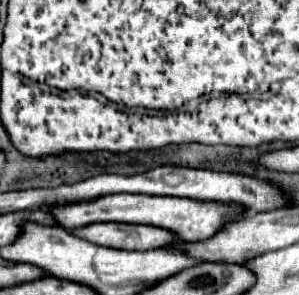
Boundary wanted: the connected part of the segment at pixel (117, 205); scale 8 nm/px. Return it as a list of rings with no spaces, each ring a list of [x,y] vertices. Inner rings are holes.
[[[106,194],[94,202],[66,202],[66,206],[54,206],[50,210],[56,222],[62,222],[64,230],[76,230],[94,222],[126,222],[126,224],[154,224],[176,234],[180,240],[206,240],[214,236],[224,218],[236,218],[242,214],[240,206],[222,202],[198,202],[190,198],[172,196],[146,196],[146,194]]]

